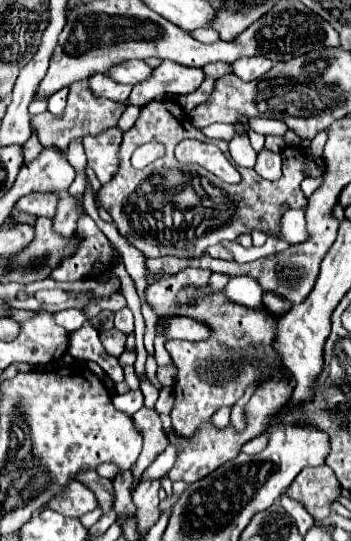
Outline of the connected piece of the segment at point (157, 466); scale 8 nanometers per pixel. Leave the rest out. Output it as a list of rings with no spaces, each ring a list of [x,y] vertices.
[[[170,444],[154,462],[152,462],[152,466],[142,474],[142,478],[140,478],[140,482],[144,482],[144,480],[154,480],[154,478],[162,478],[162,476],[166,476],[168,474],[168,470],[172,468],[172,464],[176,462],[176,456],[178,456],[178,446],[176,444]]]

